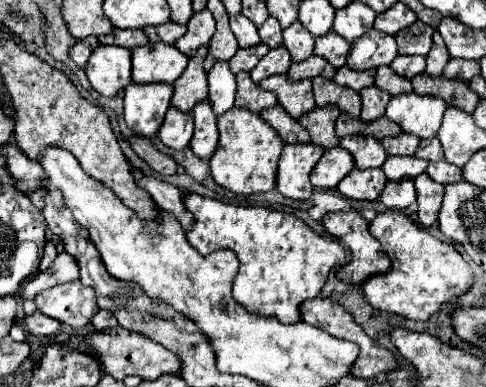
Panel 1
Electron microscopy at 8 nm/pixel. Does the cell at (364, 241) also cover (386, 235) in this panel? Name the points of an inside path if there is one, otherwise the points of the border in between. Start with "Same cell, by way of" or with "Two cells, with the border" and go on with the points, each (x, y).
Two cells, with the border (361, 285), (364, 285), (364, 282), (372, 276), (385, 274), (392, 269), (391, 260), (386, 252), (384, 252), (382, 245), (370, 232), (369, 223)

